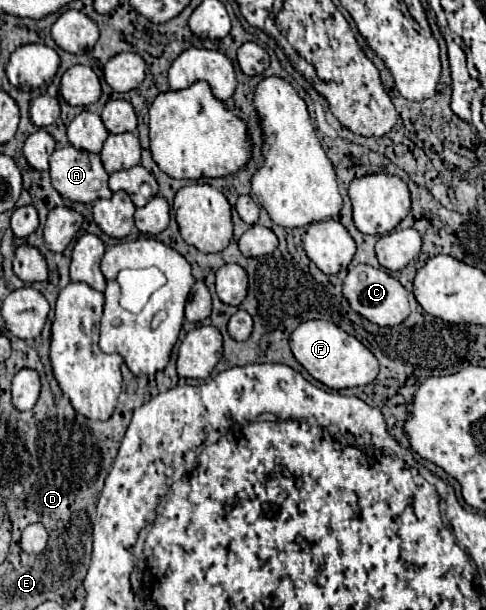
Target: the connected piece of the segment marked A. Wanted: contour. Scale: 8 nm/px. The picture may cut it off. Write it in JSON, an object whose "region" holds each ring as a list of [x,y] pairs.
{"region":[[[73,145],[55,149],[53,155],[49,157],[51,165],[51,181],[53,187],[67,199],[79,201],[79,203],[91,203],[95,199],[109,199],[113,193],[107,187],[107,171],[101,163],[101,157],[97,153],[89,153],[83,149],[75,149]]]}

